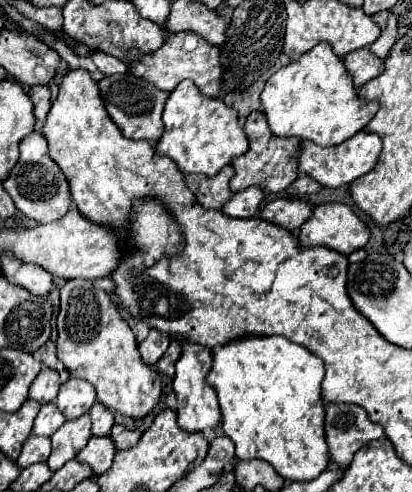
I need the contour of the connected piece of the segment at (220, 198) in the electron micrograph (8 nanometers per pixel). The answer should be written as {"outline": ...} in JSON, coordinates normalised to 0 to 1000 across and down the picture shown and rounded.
{"outline":[[[553,335],[524,360],[495,356],[451,356],[451,380],[476,396],[481,413],[500,425],[539,425],[539,417],[568,396],[558,388],[558,364],[568,360],[568,343]]]}

